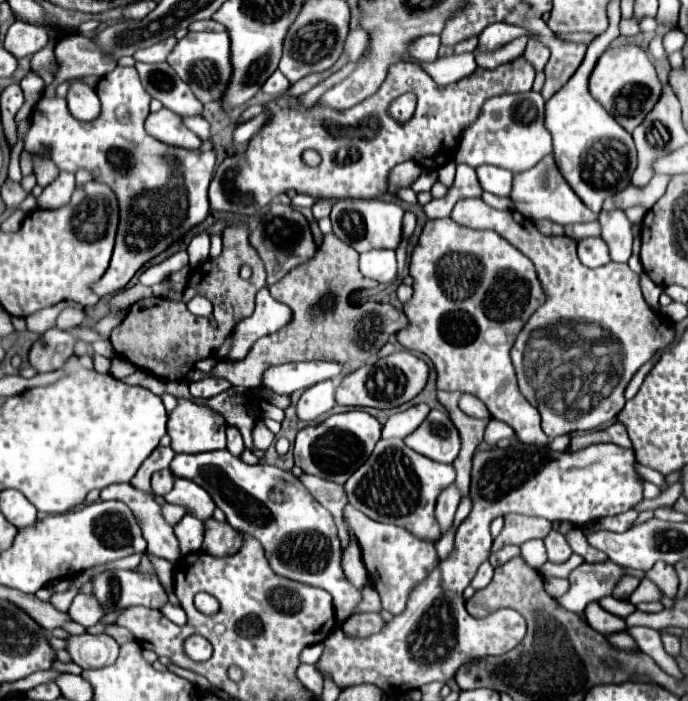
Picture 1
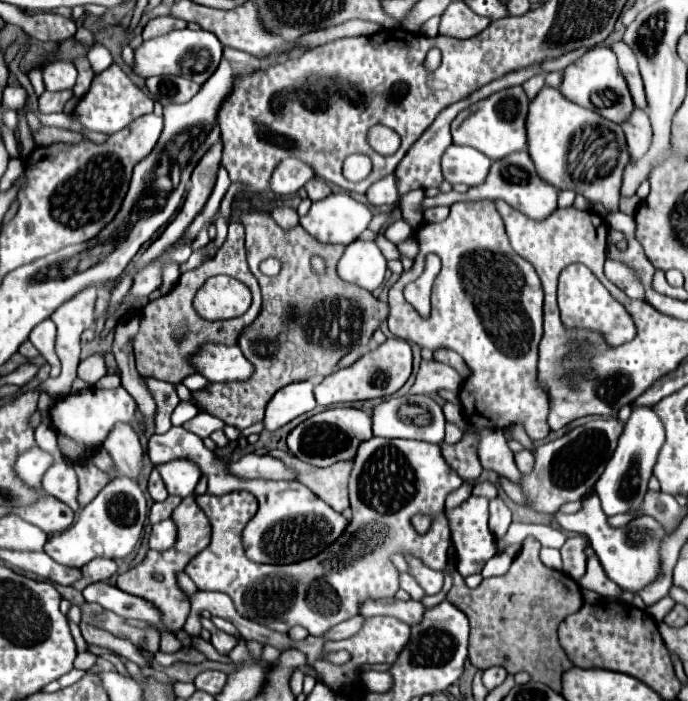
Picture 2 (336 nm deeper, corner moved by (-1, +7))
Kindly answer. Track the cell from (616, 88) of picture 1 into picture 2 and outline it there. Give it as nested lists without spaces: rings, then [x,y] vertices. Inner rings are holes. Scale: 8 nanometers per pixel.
[[[595,46],[595,48],[587,50],[587,54],[583,54],[583,58],[579,58],[579,62],[573,62],[571,66],[567,66],[567,70],[563,70],[563,82],[559,86],[559,92],[565,98],[569,98],[571,102],[575,102],[583,108],[595,110],[603,118],[617,122],[617,124],[625,122],[633,110],[633,100],[631,100],[627,82],[617,68],[615,54],[607,46]]]

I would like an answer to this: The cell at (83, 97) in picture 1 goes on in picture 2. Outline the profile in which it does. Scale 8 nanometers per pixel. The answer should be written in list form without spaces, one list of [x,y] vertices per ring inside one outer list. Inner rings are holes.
[[[53,62],[43,68],[43,82],[47,90],[69,90],[75,86],[77,70],[71,62]]]

